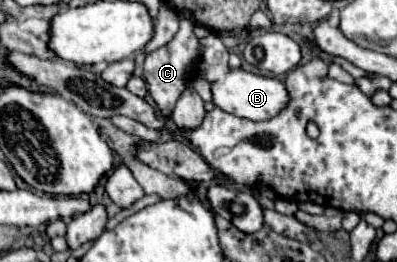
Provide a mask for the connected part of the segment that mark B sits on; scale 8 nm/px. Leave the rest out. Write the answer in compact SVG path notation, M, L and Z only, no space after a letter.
M210 33L204 39L214 39L214 41L204 43L204 53L202 53L202 63L200 63L202 77L212 83L214 105L218 105L220 109L224 109L236 117L244 117L250 121L272 119L274 115L278 115L278 111L282 111L282 107L286 107L286 103L290 101L290 95L286 91L284 81L280 81L276 77L254 75L244 69L230 69L228 67L228 49L220 41L220 37Z

